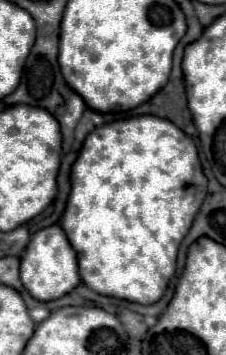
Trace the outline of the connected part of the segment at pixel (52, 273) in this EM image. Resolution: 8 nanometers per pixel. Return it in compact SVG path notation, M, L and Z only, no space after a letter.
M58 224L42 228L32 236L32 240L26 246L26 252L22 256L20 278L24 282L24 288L30 292L30 296L40 302L56 300L80 284L76 252L72 250L64 230Z

